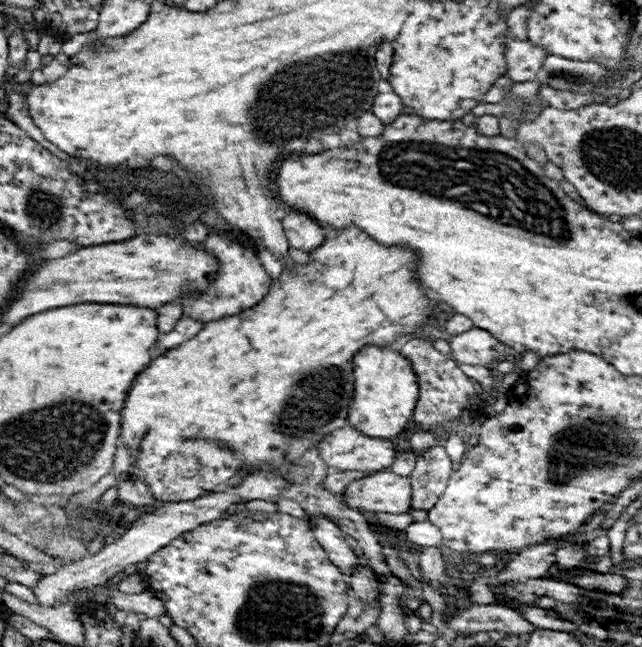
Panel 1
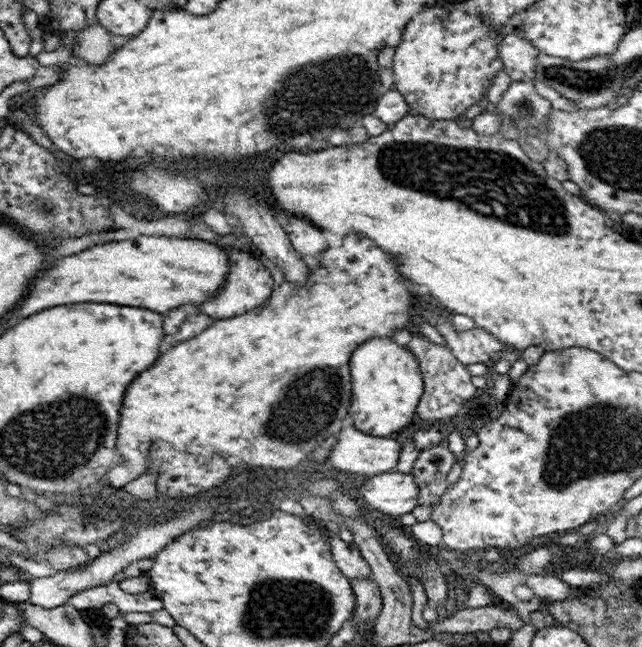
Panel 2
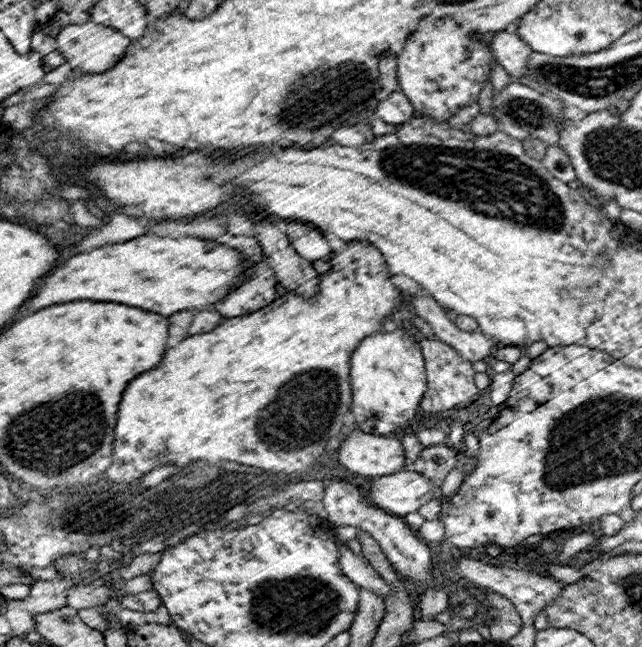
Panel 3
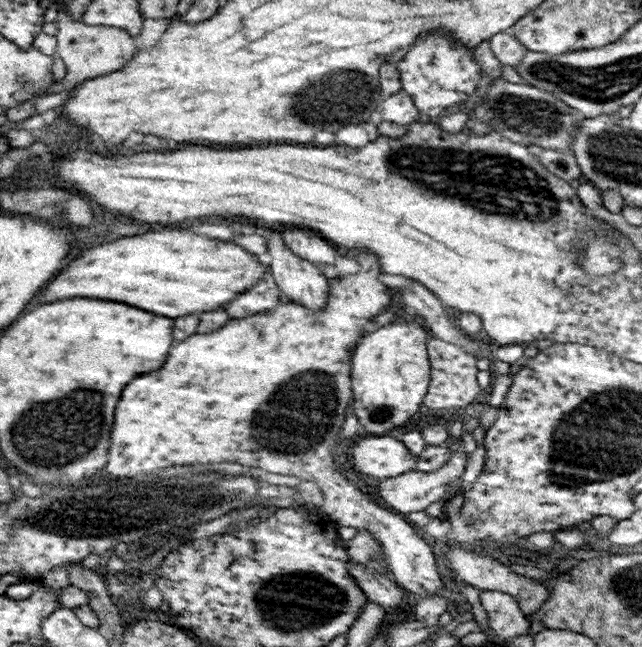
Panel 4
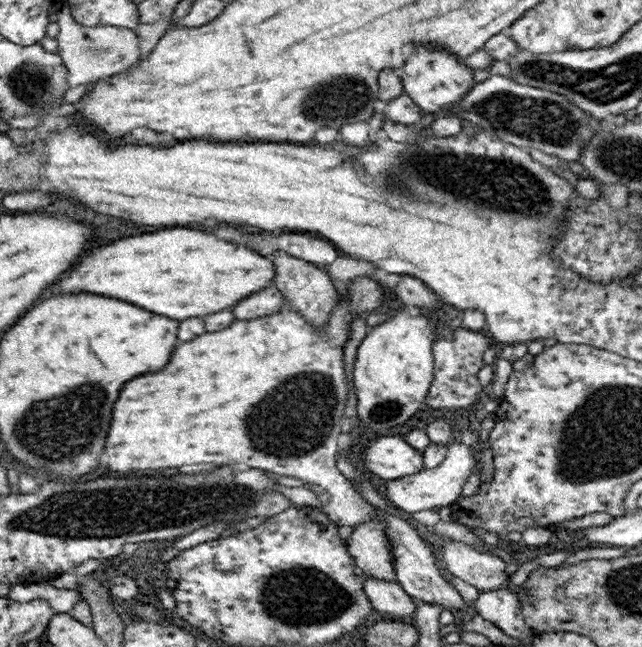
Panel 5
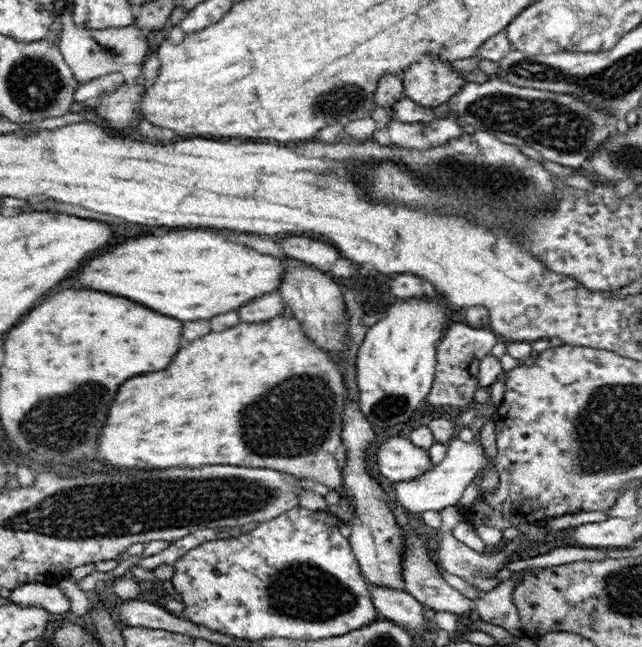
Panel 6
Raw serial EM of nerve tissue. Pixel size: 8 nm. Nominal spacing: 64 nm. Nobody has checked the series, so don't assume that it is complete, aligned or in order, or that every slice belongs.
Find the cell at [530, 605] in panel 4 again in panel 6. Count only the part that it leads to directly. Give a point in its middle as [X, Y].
[481, 570]

